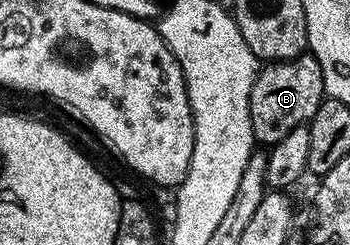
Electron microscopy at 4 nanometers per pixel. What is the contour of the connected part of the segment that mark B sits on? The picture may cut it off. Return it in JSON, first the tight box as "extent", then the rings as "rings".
{"extent":[250,53,325,145],"rings":[[[303,53],[294,59],[267,62],[259,70],[250,94],[250,120],[255,140],[266,143],[262,145],[284,141],[292,129],[309,124],[325,98],[324,77],[314,55]]]}

